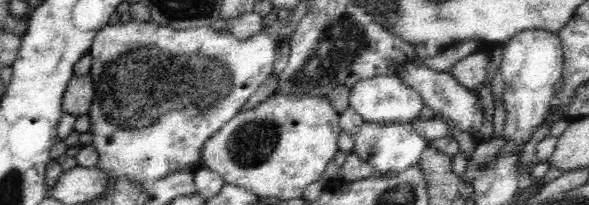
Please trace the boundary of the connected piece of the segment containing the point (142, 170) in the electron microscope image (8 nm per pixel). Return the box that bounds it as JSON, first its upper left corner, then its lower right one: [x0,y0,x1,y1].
[88,19,278,187]

